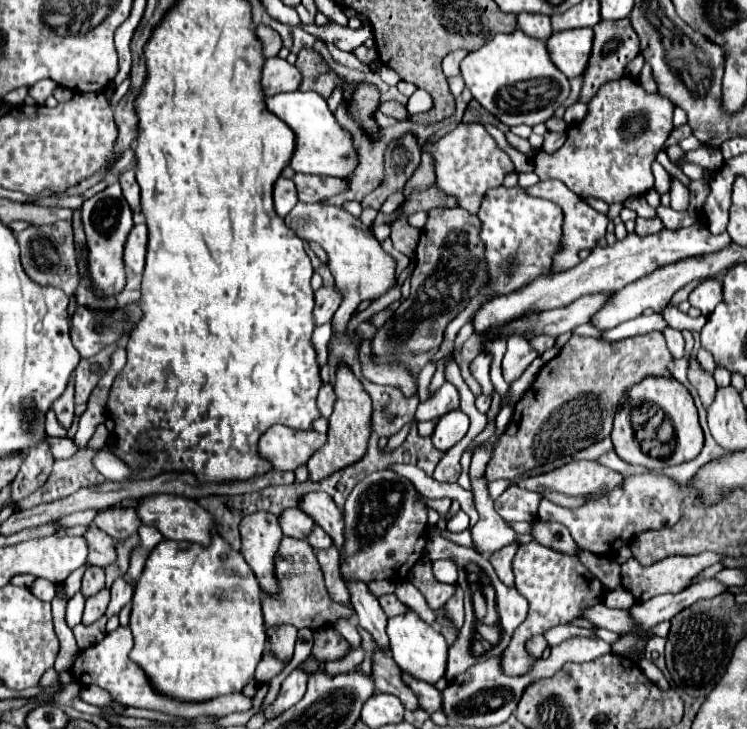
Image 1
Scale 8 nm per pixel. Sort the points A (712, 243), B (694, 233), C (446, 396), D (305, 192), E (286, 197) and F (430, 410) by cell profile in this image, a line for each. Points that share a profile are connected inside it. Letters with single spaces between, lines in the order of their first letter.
A B
C F
D
E

